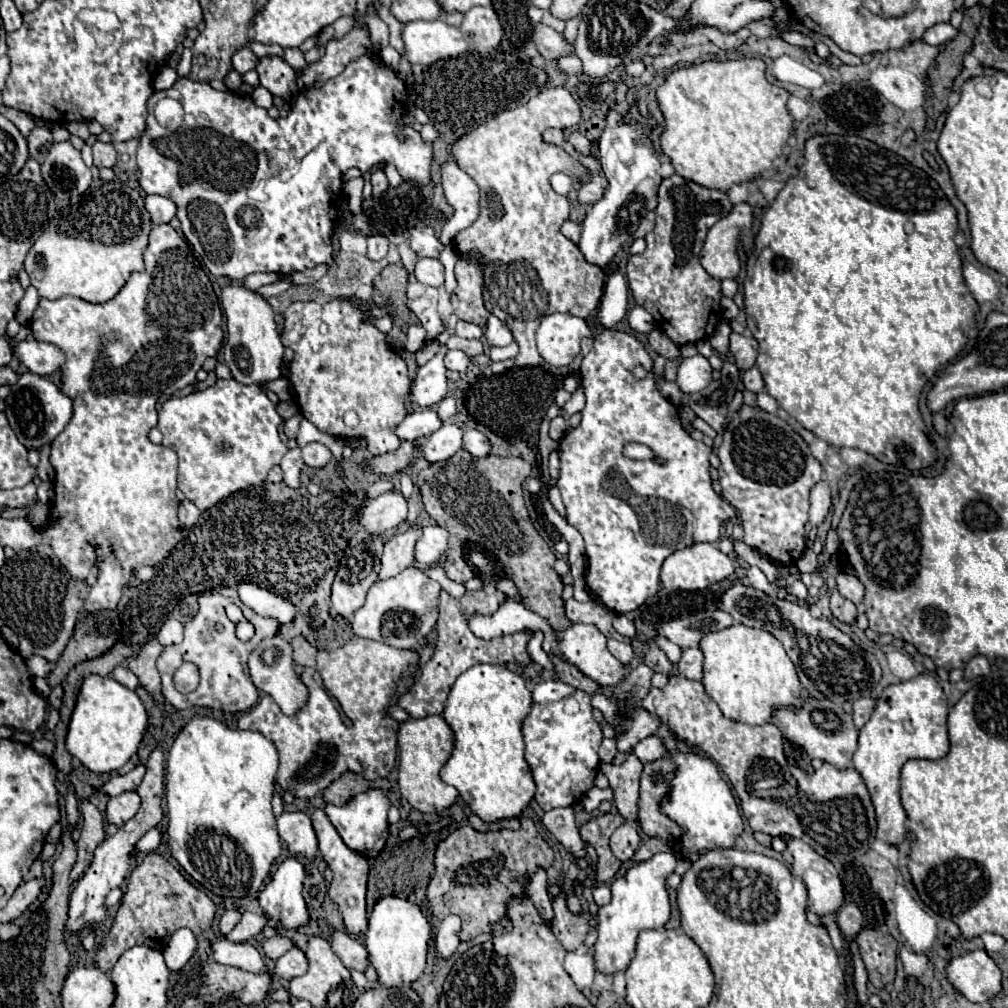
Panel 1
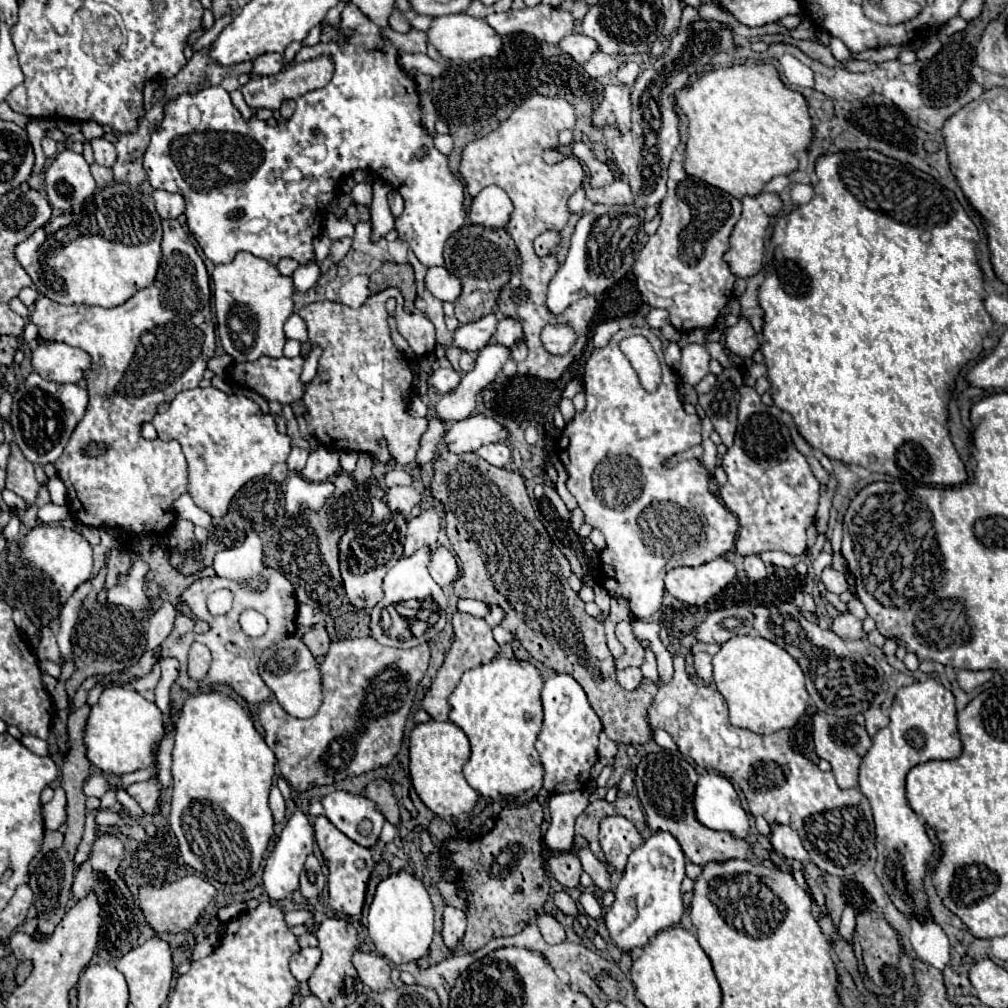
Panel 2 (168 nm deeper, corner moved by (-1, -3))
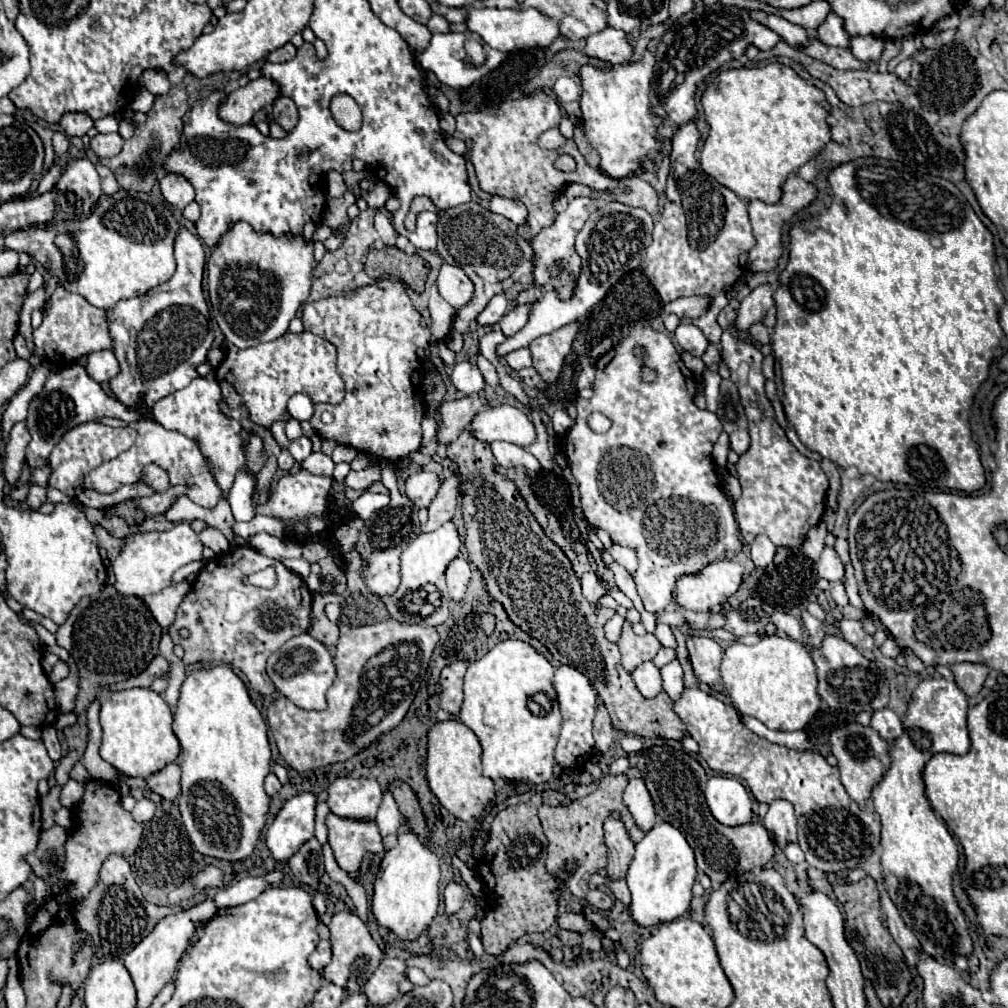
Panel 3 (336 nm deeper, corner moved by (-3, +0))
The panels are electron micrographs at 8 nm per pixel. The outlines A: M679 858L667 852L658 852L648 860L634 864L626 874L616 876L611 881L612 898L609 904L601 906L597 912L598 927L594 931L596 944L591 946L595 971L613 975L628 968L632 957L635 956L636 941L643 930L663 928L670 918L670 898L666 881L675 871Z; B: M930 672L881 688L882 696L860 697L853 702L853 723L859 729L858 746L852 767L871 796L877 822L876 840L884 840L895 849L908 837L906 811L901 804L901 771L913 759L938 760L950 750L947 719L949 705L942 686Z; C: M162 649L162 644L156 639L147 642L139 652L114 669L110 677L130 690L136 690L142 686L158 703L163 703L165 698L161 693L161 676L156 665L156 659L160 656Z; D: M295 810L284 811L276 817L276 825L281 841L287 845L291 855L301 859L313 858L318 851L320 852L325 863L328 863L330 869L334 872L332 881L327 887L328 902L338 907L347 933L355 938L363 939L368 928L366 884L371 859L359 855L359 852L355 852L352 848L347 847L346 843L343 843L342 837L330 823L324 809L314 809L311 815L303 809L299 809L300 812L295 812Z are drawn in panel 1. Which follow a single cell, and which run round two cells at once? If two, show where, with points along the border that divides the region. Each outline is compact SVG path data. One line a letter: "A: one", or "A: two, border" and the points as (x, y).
A: one
B: two, border (876, 698), (871, 716), (859, 729)
C: two, border (124, 664), (139, 680), (141, 685)
D: two, border (311, 815), (311, 825), (319, 850)

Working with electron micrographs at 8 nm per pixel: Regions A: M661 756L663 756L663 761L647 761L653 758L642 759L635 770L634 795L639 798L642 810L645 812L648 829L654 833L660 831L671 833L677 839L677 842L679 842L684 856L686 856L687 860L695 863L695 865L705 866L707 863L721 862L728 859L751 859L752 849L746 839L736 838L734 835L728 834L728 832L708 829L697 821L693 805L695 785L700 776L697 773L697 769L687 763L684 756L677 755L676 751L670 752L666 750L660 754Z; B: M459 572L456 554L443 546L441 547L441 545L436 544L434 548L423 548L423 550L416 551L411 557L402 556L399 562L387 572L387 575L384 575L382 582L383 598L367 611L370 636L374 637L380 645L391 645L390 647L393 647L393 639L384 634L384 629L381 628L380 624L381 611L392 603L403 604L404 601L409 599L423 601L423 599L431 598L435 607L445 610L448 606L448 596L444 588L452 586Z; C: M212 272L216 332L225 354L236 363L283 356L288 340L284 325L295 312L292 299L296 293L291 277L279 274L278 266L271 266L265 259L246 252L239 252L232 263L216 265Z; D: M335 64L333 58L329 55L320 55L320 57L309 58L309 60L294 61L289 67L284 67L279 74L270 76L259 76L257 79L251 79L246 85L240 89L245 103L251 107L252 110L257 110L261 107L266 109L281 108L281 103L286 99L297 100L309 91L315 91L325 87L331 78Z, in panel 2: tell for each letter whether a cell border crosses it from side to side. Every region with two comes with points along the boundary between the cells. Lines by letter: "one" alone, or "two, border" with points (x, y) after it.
A: one
B: two, border (430, 548), (426, 569), (430, 576), (443, 588)
C: one
D: one

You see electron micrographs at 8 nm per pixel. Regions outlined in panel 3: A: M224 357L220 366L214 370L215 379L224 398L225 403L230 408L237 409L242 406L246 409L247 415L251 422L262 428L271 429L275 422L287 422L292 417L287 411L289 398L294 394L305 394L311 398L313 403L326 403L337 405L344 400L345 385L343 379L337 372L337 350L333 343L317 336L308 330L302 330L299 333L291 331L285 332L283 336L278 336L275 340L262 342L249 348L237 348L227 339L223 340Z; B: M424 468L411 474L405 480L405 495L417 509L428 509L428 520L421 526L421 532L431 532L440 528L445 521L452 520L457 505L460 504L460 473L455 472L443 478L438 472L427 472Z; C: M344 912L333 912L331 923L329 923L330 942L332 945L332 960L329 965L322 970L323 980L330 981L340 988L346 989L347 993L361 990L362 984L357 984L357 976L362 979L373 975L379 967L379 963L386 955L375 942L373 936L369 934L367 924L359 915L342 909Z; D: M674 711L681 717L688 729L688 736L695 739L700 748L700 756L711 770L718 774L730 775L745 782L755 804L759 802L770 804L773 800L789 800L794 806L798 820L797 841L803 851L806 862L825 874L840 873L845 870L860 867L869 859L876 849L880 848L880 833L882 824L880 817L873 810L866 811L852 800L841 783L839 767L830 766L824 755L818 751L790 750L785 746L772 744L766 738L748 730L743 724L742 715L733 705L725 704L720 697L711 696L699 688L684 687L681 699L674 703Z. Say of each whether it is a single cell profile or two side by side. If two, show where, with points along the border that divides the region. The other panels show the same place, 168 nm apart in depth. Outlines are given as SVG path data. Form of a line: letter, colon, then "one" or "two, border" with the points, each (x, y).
A: one
B: two, border (443, 478), (439, 490), (430, 501), (428, 508)
C: one
D: one

